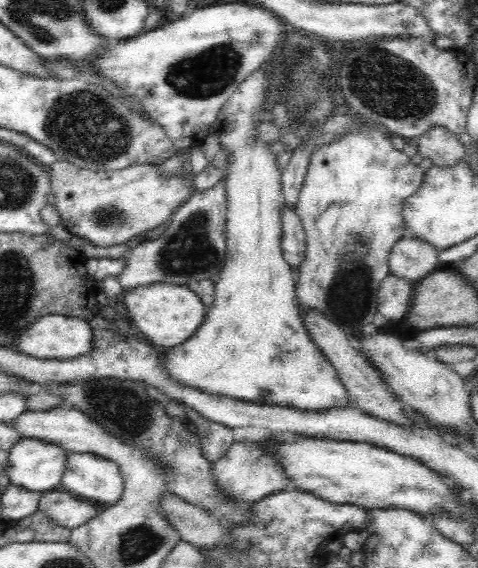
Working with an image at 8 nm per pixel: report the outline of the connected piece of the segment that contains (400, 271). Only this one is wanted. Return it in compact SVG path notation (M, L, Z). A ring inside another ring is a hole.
M406 236L389 255L390 275L416 284L441 268L438 254L432 245Z

